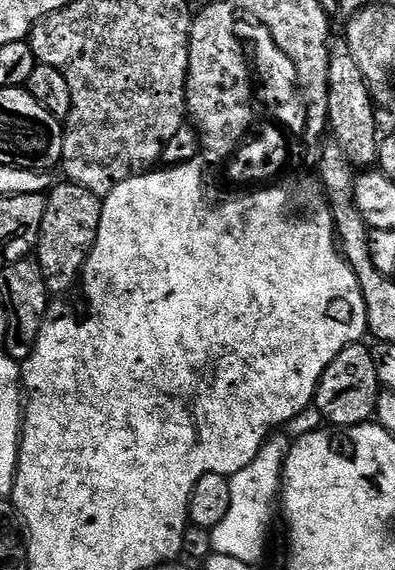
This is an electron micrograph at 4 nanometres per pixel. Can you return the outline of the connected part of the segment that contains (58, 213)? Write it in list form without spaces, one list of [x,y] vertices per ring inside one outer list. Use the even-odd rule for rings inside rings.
[[[62,181],[46,195],[44,221],[40,225],[36,262],[42,271],[47,292],[51,296],[66,295],[75,290],[82,274],[82,267],[90,255],[100,229],[102,199],[88,189],[69,181]]]

